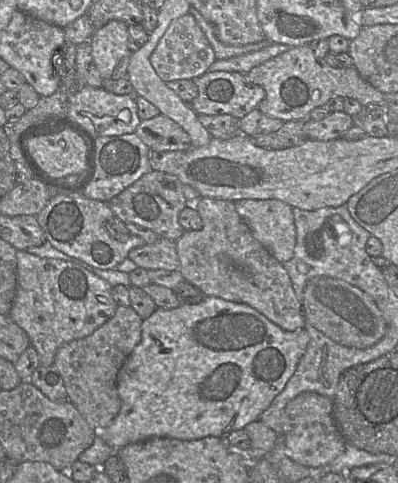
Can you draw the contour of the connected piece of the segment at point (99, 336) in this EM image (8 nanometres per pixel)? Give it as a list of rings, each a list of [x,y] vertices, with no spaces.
[[[118,306],[115,315],[92,334],[64,344],[56,352],[54,365],[63,378],[68,400],[94,430],[105,429],[120,411],[117,376],[141,341],[142,322],[131,306]]]

